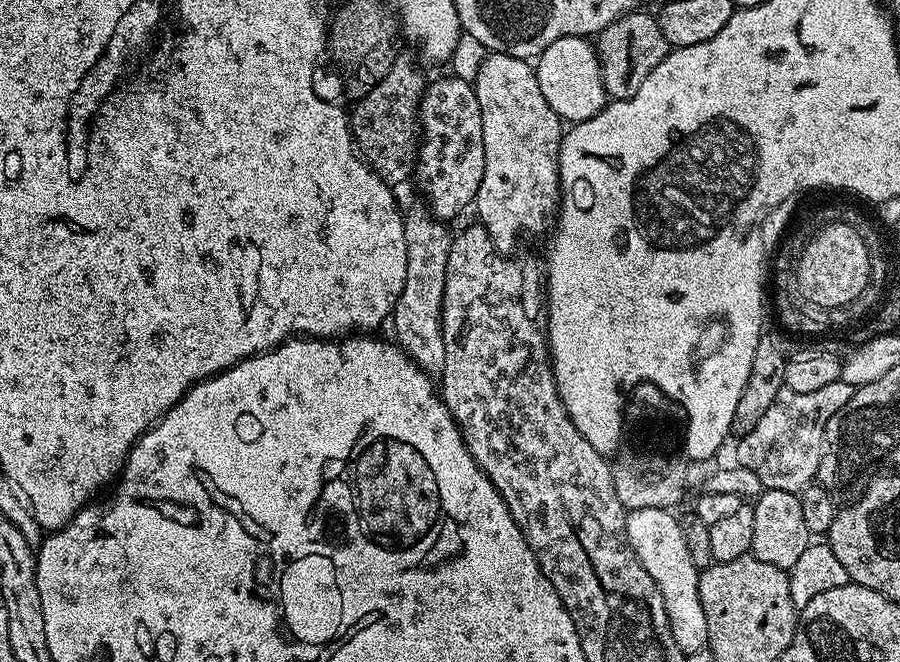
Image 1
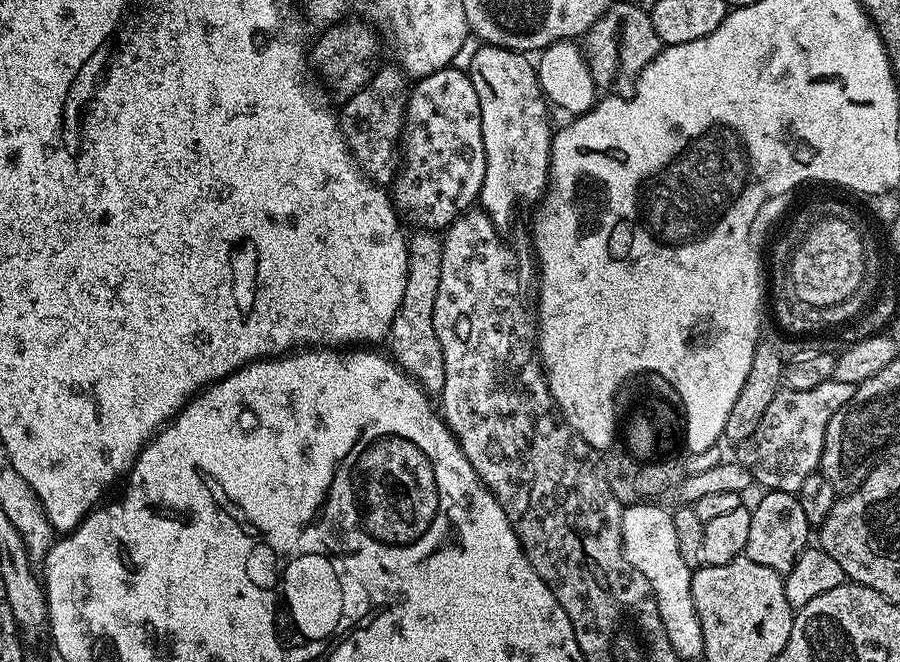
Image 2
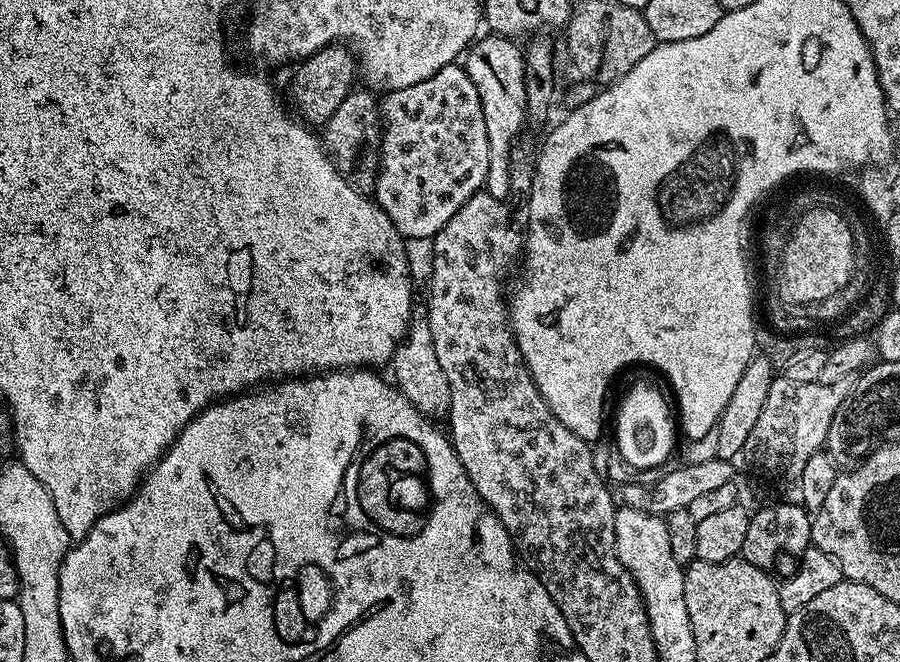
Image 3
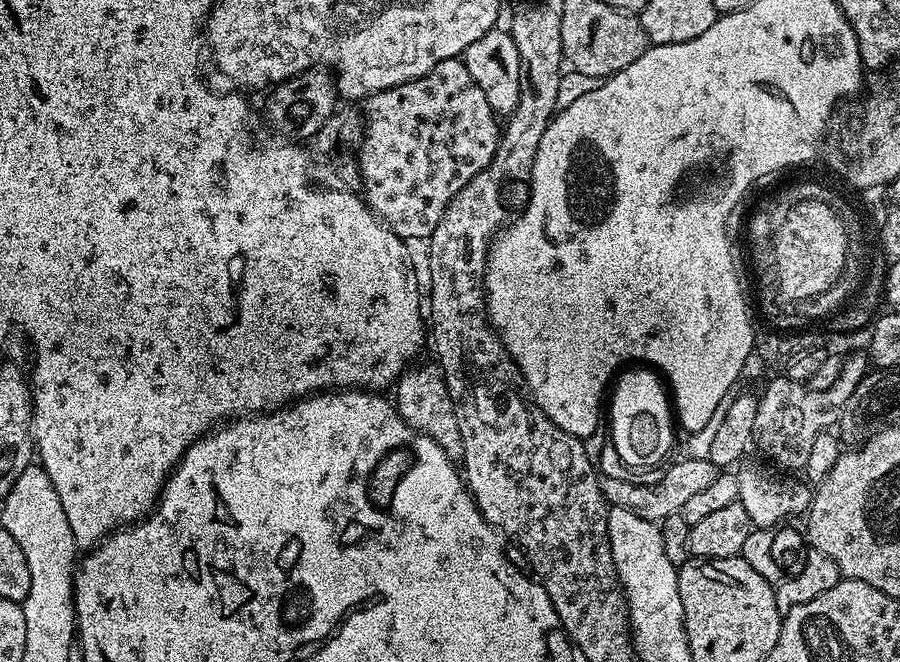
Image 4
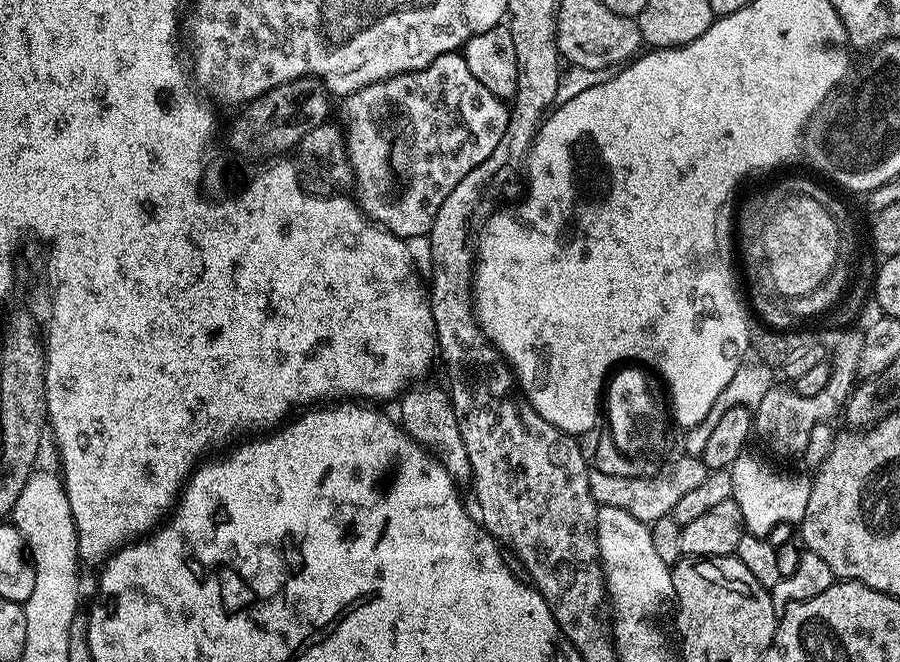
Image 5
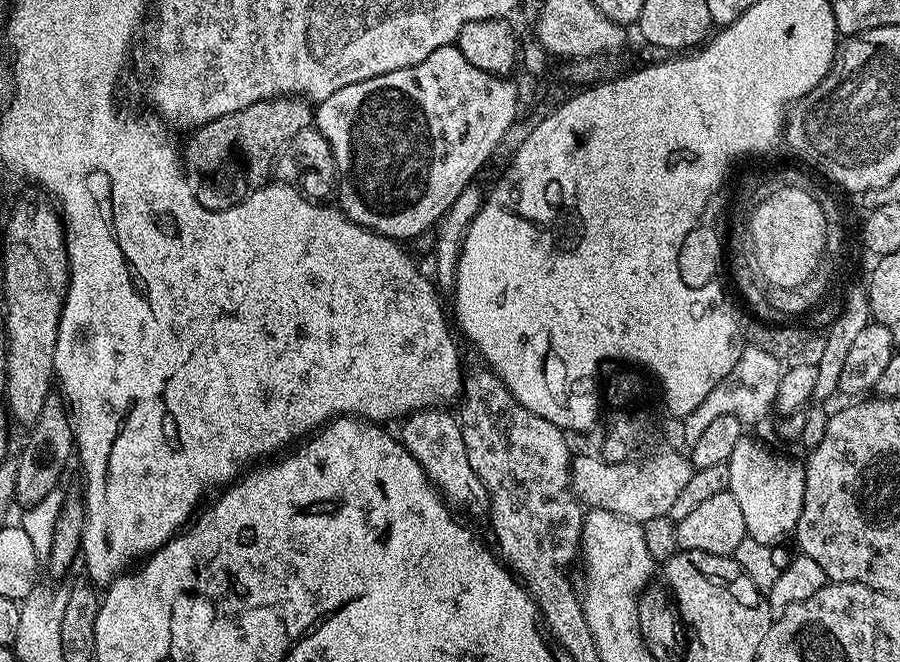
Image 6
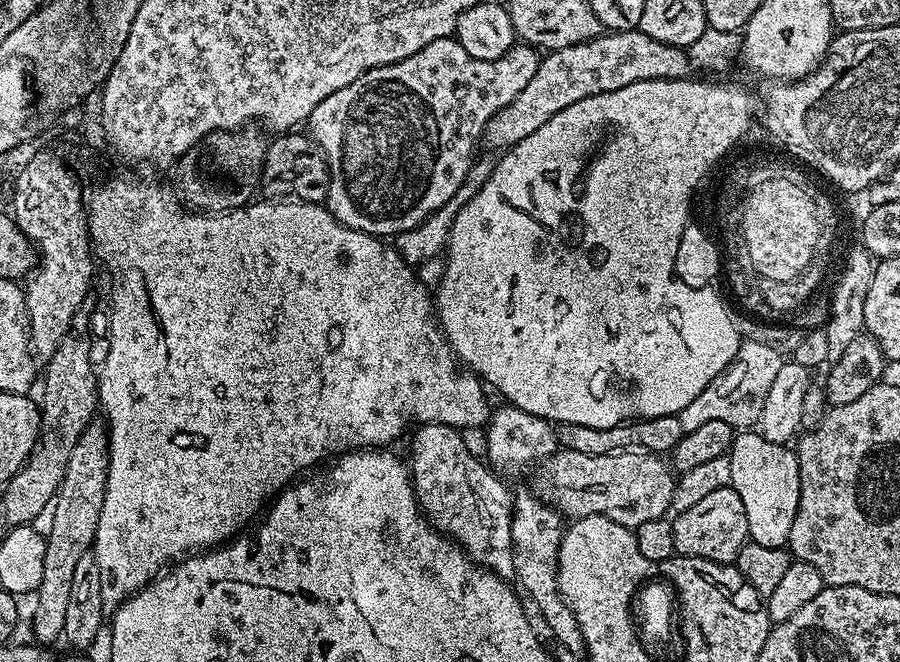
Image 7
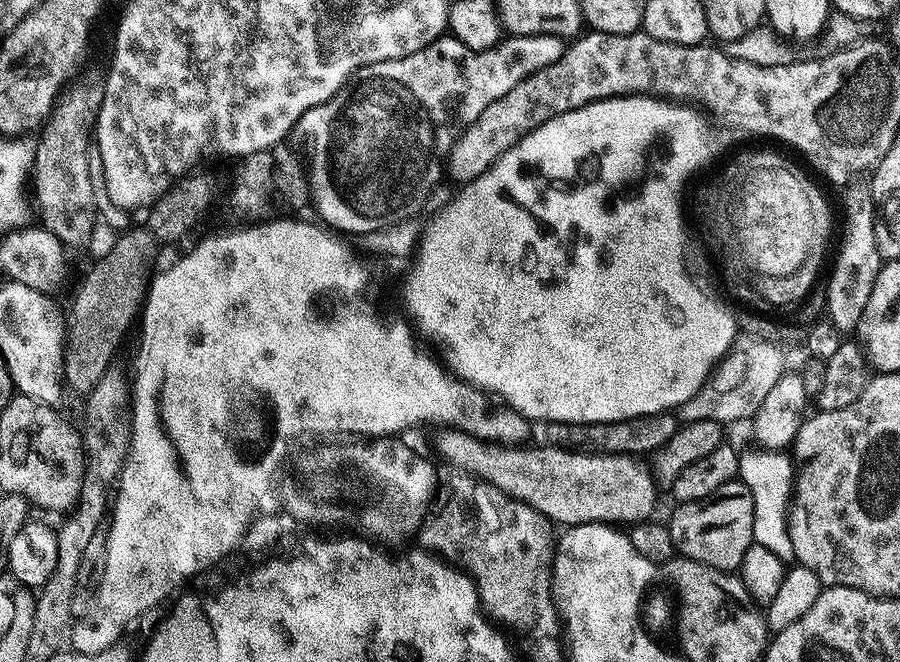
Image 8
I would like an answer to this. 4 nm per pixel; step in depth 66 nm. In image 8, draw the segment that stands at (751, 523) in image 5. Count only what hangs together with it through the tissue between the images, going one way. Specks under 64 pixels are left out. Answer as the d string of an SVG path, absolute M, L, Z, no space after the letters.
M753 446L749 452L740 452L738 478L750 490L754 500L754 534L753 543L765 546L785 562L794 558L793 542L788 532L788 509L795 487L794 460L787 451L773 450L761 446Z

